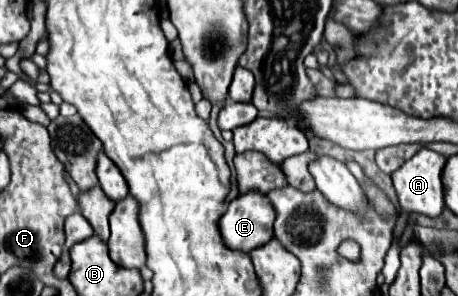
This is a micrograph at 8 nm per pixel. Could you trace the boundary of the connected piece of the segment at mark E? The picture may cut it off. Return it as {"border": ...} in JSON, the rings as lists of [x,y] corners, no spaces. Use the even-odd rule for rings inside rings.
{"border":[[[248,192],[228,204],[226,214],[218,220],[222,242],[230,250],[250,252],[274,238],[274,208],[260,192]]]}

